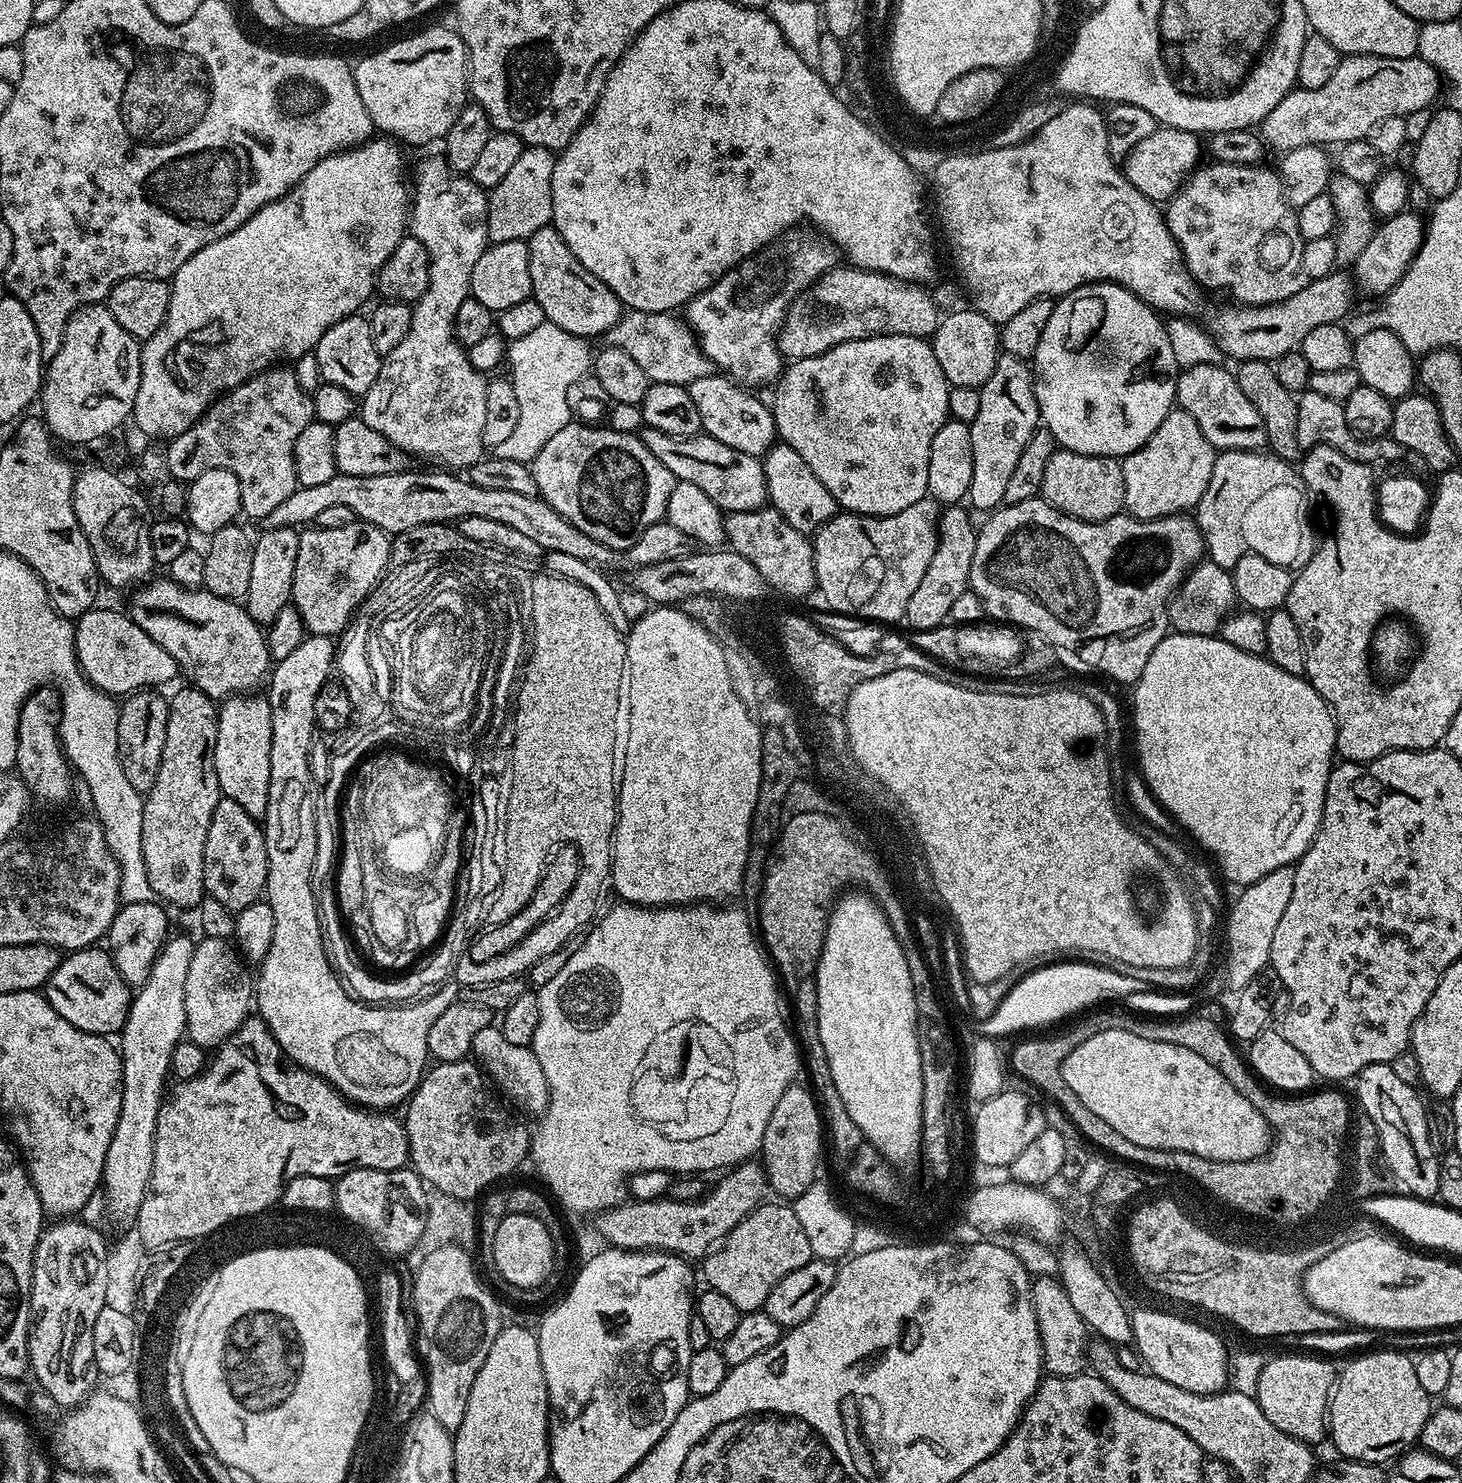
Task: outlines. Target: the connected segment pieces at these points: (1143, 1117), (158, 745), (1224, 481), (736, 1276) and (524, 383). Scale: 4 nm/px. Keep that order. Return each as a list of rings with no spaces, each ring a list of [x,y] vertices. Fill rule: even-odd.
[[[1111,1028],[1085,1035],[1061,1066],[1062,1078],[1070,1090],[1106,1126],[1114,1126],[1122,1138],[1130,1138],[1138,1146],[1161,1148],[1166,1151],[1189,1152],[1207,1160],[1218,1162],[1244,1162],[1256,1160],[1268,1151],[1274,1133],[1268,1127],[1268,1119],[1257,1110],[1229,1080],[1206,1058],[1186,1050],[1186,1046],[1174,1046],[1168,1042],[1154,1042],[1132,1034],[1130,1030]]]
[[[156,690],[134,692],[120,704],[118,754],[130,786],[142,794],[147,794],[154,786],[158,778],[158,766],[162,766],[162,746],[166,746],[168,700],[158,693]]]
[[[1271,451],[1220,452],[1210,474],[1210,486],[1206,486],[1206,494],[1202,494],[1200,503],[1194,509],[1194,519],[1204,535],[1207,559],[1229,570],[1235,566],[1238,558],[1242,558],[1242,554],[1247,552],[1262,554],[1262,558],[1268,559],[1269,562],[1278,562],[1278,566],[1283,568],[1310,563],[1318,547],[1318,532],[1316,536],[1315,530],[1312,529],[1307,499],[1309,500],[1309,497],[1299,471],[1289,461],[1272,455]]]
[[[784,1202],[768,1203],[761,1203],[759,1208],[746,1214],[746,1218],[742,1218],[742,1222],[738,1222],[738,1226],[734,1226],[734,1230],[730,1230],[730,1234],[702,1260],[704,1280],[708,1283],[705,1285],[730,1298],[741,1314],[761,1311],[766,1298],[770,1298],[770,1290],[774,1290],[786,1274],[814,1259],[810,1241],[794,1208]]]
[[[545,322],[542,326],[538,326],[538,330],[526,334],[526,338],[518,338],[507,345],[506,368],[512,371],[510,379],[518,397],[518,423],[510,438],[506,438],[506,442],[498,442],[498,446],[494,449],[495,456],[507,458],[510,462],[531,465],[538,450],[542,450],[542,446],[546,446],[546,442],[550,442],[550,438],[554,438],[558,430],[562,430],[570,423],[573,419],[568,405],[570,386],[574,386],[578,378],[589,375],[594,359],[593,349],[588,349],[588,344],[589,341],[585,337],[566,334],[566,330]]]

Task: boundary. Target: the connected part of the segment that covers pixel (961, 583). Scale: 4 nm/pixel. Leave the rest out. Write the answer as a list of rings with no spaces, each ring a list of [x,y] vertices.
[[[948,506],[941,511],[940,533],[934,558],[930,558],[930,566],[926,566],[926,574],[922,574],[918,590],[914,590],[906,606],[906,624],[909,624],[909,629],[934,629],[943,625],[951,617],[955,600],[969,591],[970,562],[974,562],[978,528],[975,523],[972,525],[967,511],[969,509],[964,506]]]

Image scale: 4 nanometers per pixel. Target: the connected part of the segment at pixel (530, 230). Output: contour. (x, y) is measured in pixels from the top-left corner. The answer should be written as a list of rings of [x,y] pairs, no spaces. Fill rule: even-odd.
[[[526,146],[522,155],[514,161],[514,167],[507,172],[488,192],[488,238],[491,243],[514,242],[523,240],[527,242],[534,234],[534,230],[542,230],[549,227],[552,222],[552,191],[550,182],[554,178],[554,166],[556,165],[557,153],[550,148],[534,148]]]

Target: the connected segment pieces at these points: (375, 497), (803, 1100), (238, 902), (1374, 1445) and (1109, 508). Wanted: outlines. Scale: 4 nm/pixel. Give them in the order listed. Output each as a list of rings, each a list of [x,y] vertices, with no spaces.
[[[436,470],[440,472],[412,471],[391,472],[374,478],[358,478],[354,474],[337,472],[334,478],[330,478],[327,482],[321,482],[318,486],[306,486],[305,488],[298,486],[294,490],[294,494],[290,494],[290,498],[285,498],[279,506],[275,507],[265,517],[262,521],[263,527],[265,529],[299,529],[301,526],[311,525],[318,518],[318,513],[327,510],[330,506],[350,506],[350,510],[354,510],[357,521],[378,526],[382,531],[389,534],[397,534],[427,524],[458,522],[463,516],[490,518],[493,522],[502,522],[504,525],[511,526],[514,530],[519,530],[522,534],[528,535],[534,542],[538,542],[538,546],[544,552],[571,554],[573,558],[582,558],[582,562],[590,562],[597,566],[609,564],[612,568],[620,568],[624,563],[632,564],[633,569],[638,569],[658,562],[670,562],[674,558],[682,558],[688,555],[694,548],[694,542],[689,536],[682,534],[682,530],[678,530],[678,526],[661,522],[650,526],[650,530],[646,530],[642,534],[642,538],[638,538],[634,542],[634,546],[617,550],[598,542],[594,538],[590,538],[590,534],[582,534],[582,530],[578,530],[578,526],[574,526],[574,522],[566,522],[566,518],[562,518],[562,514],[558,514],[558,510],[554,510],[554,506],[550,506],[546,501],[541,500],[539,495],[518,494],[514,490],[486,490],[486,486],[473,484],[471,479],[465,477],[463,480],[460,477],[463,475],[453,474],[448,470]]]
[[[793,1082],[786,1094],[778,1098],[778,1106],[774,1106],[774,1114],[770,1114],[770,1126],[766,1126],[766,1134],[760,1143],[759,1155],[767,1187],[771,1191],[773,1188],[780,1198],[800,1196],[818,1180],[816,1171],[820,1168],[820,1151],[826,1148],[826,1125],[817,1097],[813,1089],[808,1088],[803,1088],[800,1082]]]
[[[220,799],[214,810],[214,818],[210,818],[210,830],[206,834],[206,854],[204,855],[204,890],[207,895],[218,898],[226,910],[234,914],[246,910],[252,903],[259,901],[265,895],[268,887],[268,859],[266,858],[266,842],[264,829],[258,821],[238,802]]]
[[[1365,1351],[1355,1357],[1357,1360],[1350,1361],[1344,1372],[1342,1368],[1330,1393],[1326,1432],[1330,1440],[1332,1436],[1332,1444],[1341,1452],[1344,1460],[1384,1466],[1403,1456],[1406,1450],[1419,1441],[1422,1426],[1426,1426],[1428,1416],[1434,1411],[1434,1400],[1426,1394],[1426,1390],[1422,1390],[1417,1376],[1414,1375],[1411,1355],[1376,1351]]]
[[[1058,450],[1046,462],[1046,474],[1042,474],[1040,496],[1047,504],[1064,512],[1067,516],[1073,516],[1086,522],[1102,522],[1112,516],[1119,516],[1125,511],[1124,483],[1122,482],[1122,466],[1115,456],[1091,456],[1090,454],[1078,454],[1067,450]]]

